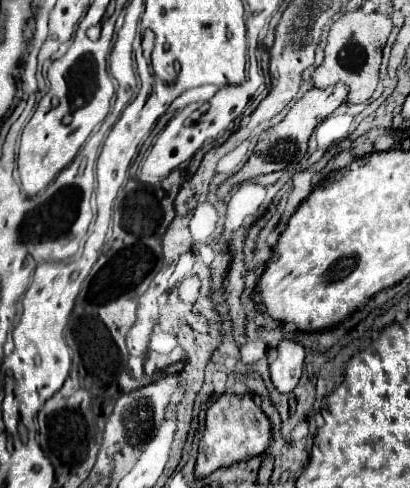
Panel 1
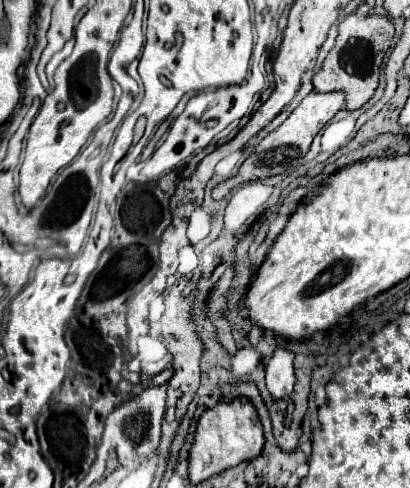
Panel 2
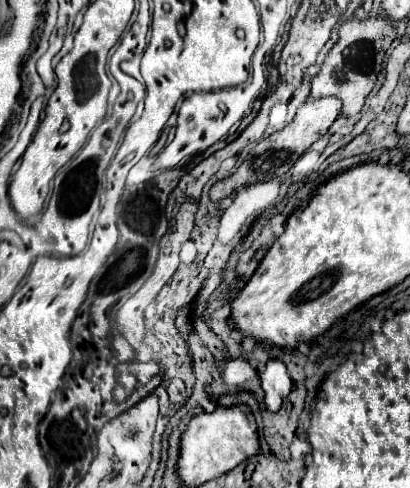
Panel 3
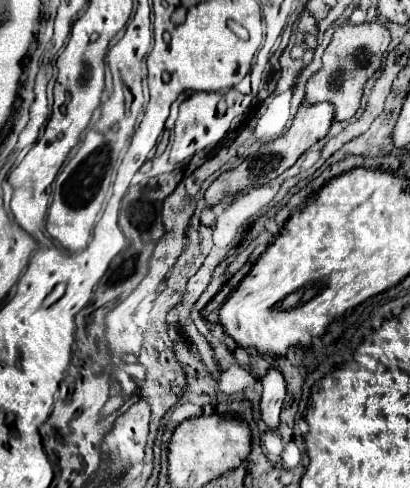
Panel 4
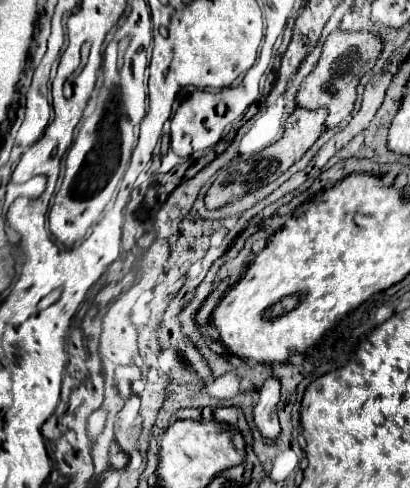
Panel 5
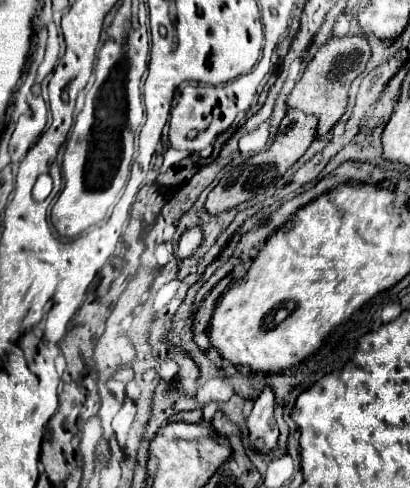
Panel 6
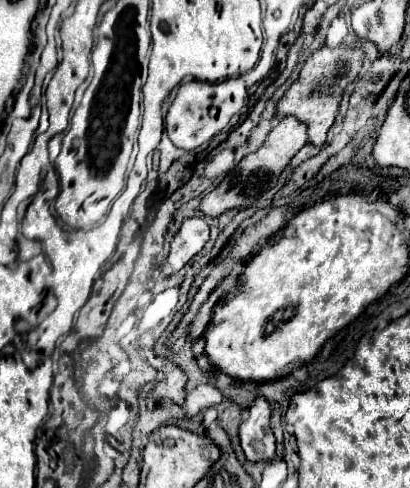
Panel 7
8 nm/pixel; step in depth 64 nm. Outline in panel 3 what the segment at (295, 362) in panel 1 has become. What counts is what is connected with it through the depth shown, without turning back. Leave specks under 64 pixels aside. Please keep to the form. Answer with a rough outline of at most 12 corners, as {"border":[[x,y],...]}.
{"border":[[280,360],[260,374],[266,410],[276,416],[292,380]]}

